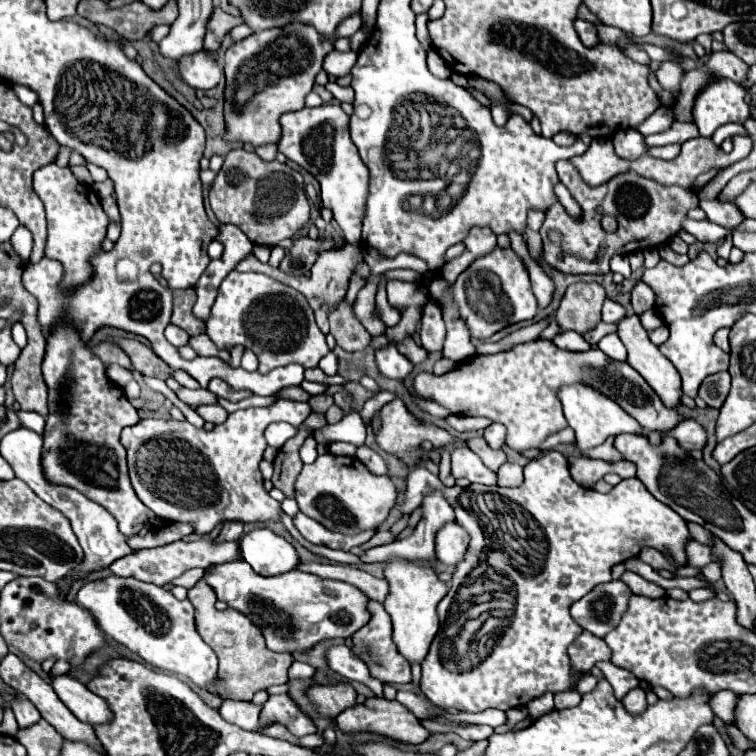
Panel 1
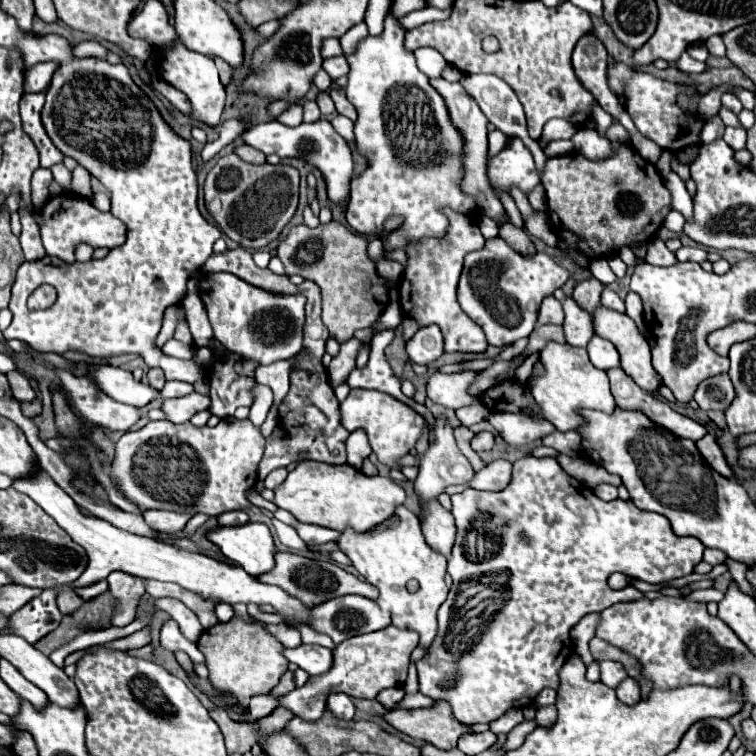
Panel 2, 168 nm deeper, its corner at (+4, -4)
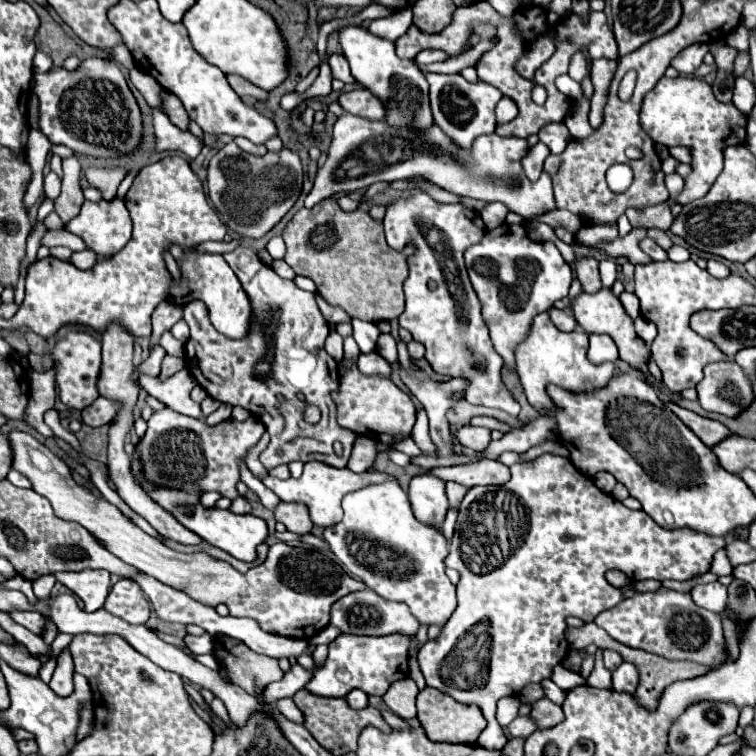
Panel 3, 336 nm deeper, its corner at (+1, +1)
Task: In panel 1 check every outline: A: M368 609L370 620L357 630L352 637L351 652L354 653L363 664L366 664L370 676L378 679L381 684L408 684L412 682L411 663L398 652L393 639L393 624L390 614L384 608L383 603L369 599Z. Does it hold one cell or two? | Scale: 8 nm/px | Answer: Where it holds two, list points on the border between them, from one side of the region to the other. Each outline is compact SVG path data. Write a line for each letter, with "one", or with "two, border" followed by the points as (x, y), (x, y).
A: one

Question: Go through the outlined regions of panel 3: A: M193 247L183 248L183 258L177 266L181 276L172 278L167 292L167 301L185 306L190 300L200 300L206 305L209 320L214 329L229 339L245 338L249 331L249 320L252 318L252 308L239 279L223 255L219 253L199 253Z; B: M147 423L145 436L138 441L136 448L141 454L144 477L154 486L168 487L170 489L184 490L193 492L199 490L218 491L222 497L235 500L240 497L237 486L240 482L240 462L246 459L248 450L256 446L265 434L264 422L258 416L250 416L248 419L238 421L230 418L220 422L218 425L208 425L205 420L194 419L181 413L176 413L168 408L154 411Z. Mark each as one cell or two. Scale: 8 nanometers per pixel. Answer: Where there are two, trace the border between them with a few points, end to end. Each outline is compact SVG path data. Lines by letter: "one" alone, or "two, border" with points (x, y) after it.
A: one
B: one

